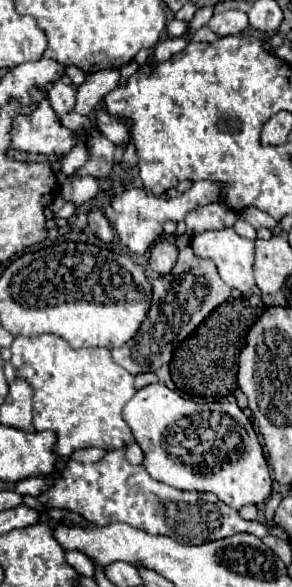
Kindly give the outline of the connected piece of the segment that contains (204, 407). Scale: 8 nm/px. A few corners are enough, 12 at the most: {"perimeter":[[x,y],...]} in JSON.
{"perimeter":[[151,383],[123,419],[153,479],[261,505],[273,479],[237,403]]}

